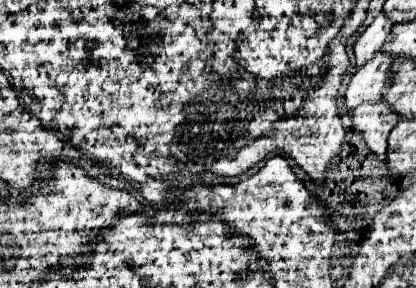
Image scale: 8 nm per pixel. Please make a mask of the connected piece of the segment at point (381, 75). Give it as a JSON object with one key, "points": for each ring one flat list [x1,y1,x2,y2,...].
{"points":[[378,52,374,60,362,66,348,84,348,90,344,94,344,108,352,112,362,102,378,102,390,74,390,66,392,56,386,52]]}

